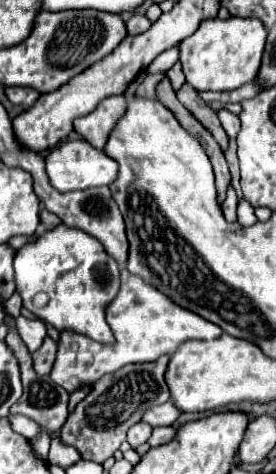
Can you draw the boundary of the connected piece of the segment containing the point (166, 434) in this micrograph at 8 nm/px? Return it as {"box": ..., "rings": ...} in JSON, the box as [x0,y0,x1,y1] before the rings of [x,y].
{"box":[147,427,175,447],"rings":[[[155,427],[147,443],[149,443],[151,447],[157,447],[157,445],[169,443],[173,437],[175,437],[175,429],[173,429],[173,427]]]}

